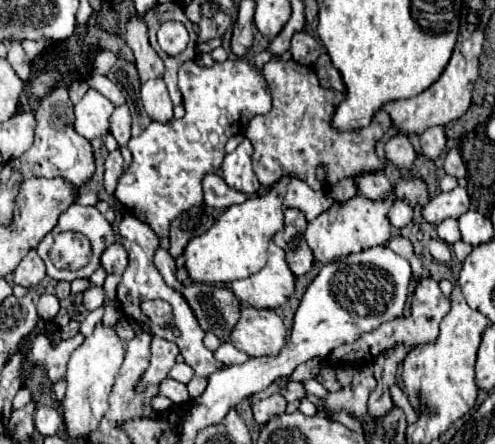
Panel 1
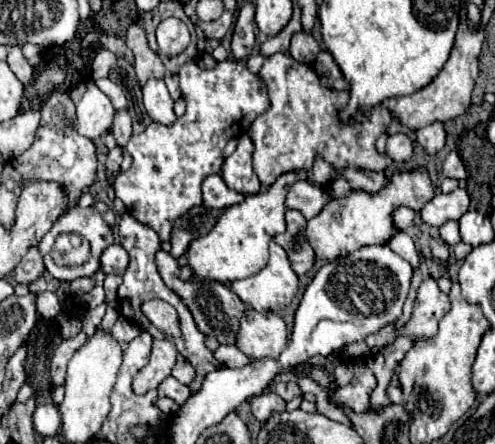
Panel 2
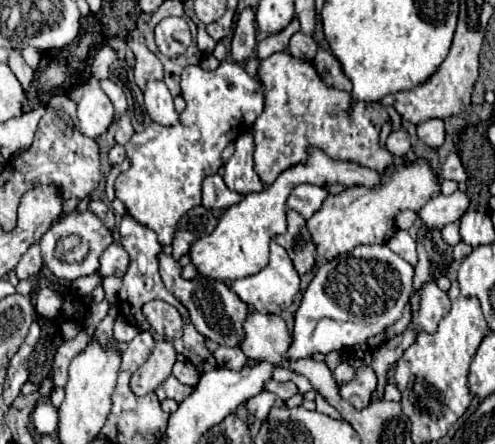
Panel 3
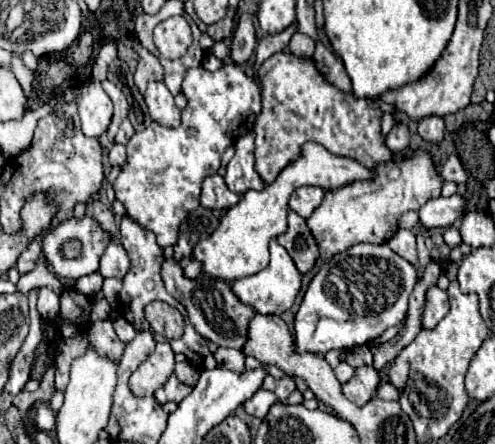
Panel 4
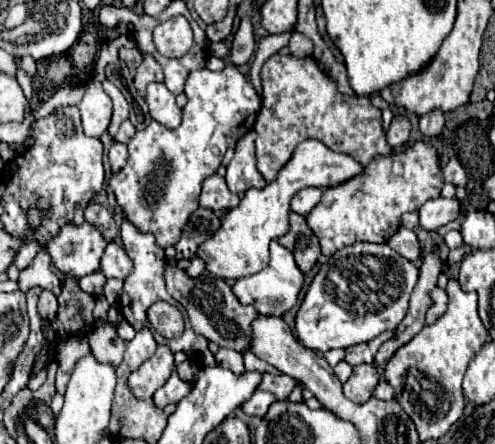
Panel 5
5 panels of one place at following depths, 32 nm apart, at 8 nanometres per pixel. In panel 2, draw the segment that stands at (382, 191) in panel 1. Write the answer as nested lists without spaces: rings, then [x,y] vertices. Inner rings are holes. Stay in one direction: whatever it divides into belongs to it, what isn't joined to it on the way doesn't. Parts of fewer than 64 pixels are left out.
[[[342,170],[340,176],[346,178],[354,190],[364,190],[368,194],[378,194],[388,184],[382,172],[372,172],[372,170]]]

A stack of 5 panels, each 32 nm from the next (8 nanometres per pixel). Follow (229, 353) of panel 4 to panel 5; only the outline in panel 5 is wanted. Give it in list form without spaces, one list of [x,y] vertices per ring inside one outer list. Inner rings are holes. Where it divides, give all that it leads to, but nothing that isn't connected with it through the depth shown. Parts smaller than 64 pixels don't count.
[[[220,348],[214,358],[216,358],[218,366],[228,368],[228,370],[232,370],[234,374],[242,374],[242,372],[244,372],[244,358],[242,358],[242,354],[236,352],[236,350]]]

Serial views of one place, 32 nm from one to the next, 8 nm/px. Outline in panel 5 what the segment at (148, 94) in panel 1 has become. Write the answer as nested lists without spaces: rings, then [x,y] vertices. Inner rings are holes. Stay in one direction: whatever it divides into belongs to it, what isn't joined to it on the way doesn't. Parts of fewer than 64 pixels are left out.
[[[162,82],[148,84],[146,104],[150,108],[150,116],[166,128],[178,128],[182,120],[182,110],[174,102],[174,94]]]

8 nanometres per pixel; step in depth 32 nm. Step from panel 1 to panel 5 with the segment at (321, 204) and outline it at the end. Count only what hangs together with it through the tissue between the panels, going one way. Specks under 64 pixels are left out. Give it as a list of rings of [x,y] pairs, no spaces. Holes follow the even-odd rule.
[[[302,188],[294,198],[292,198],[292,210],[300,216],[308,216],[312,208],[320,202],[322,190],[320,188]]]

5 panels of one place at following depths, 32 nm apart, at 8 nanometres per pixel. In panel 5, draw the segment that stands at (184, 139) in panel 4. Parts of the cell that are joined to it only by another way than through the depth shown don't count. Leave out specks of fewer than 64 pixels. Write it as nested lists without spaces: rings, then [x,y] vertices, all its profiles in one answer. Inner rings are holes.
[[[232,64],[220,72],[206,68],[190,72],[186,96],[188,104],[180,128],[162,128],[153,120],[148,128],[136,132],[128,142],[128,164],[108,182],[126,218],[142,232],[152,232],[160,248],[174,246],[180,240],[182,226],[198,208],[204,178],[216,174],[224,152],[254,128],[260,112],[260,96],[254,84]]]

